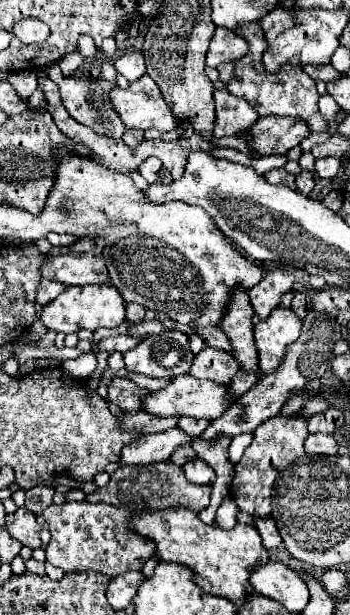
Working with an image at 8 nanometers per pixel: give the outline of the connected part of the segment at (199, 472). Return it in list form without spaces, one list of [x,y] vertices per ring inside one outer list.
[[[201,458],[191,460],[189,464],[185,464],[183,470],[185,470],[187,480],[193,482],[193,484],[211,486],[211,484],[215,482],[215,472],[213,472],[213,468],[209,468],[209,464],[205,464],[205,460],[201,460]]]

